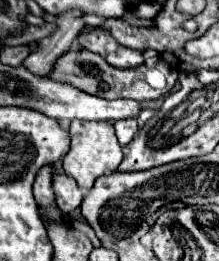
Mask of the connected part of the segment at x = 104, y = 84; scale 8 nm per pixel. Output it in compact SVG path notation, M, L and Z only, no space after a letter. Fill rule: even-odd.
M68 51L60 57L60 63L56 63L56 71L52 71L50 79L62 81L62 83L72 83L74 87L78 87L84 93L102 97L102 99L134 99L134 101L150 101L150 99L158 99L162 95L168 95L176 81L178 81L178 71L170 69L166 65L166 61L162 61L160 57L154 59L146 59L144 65L136 67L136 69L116 69L112 65L108 65L100 55L96 53L88 53L88 51ZM148 69L158 69L164 73L166 77L166 87L164 89L154 89L148 83L144 83L140 79L140 71L148 71Z

